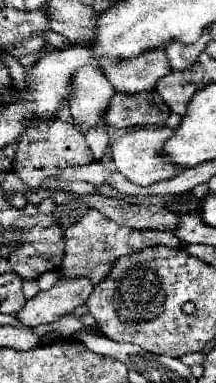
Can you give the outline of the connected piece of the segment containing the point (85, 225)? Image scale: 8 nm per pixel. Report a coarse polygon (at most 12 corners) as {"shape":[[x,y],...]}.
{"shape":[[88,209],[66,229],[62,275],[108,277],[120,257],[182,247],[172,231],[136,231]]}

